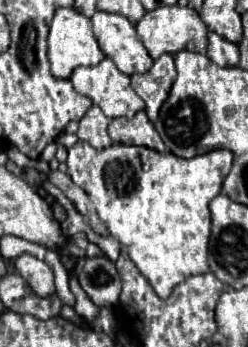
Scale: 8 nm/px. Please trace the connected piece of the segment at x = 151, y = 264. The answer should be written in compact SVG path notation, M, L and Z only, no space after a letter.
M112 144L92 158L90 198L110 234L120 242L136 268L146 276L160 298L168 298L176 284L188 276L208 272L210 210L208 204L220 194L222 180L232 168L230 150L212 150L194 158L180 158L172 152L158 152L146 146Z

